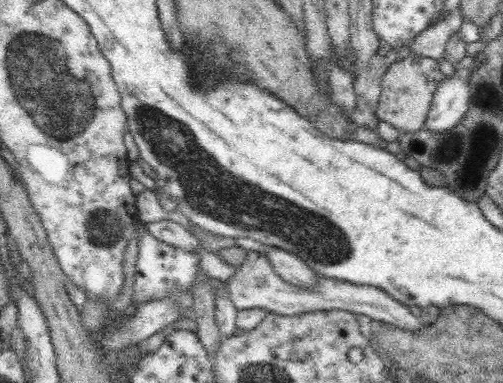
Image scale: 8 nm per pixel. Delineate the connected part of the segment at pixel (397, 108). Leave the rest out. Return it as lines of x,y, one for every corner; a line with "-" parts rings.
411,51
402,60
396,60
381,80
381,96
377,106
377,119
389,123
398,134
415,133
424,128
432,99
438,84
446,77
440,68
441,61

